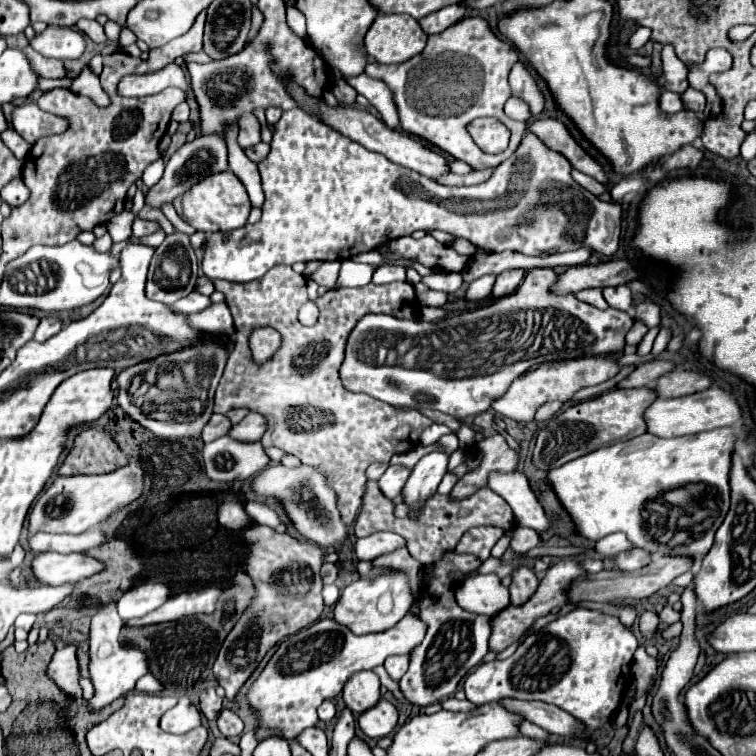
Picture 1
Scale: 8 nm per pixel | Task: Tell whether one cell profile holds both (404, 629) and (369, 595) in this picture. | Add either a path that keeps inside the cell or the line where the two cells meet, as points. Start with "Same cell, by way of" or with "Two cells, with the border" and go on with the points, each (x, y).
Two cells, with the border (332, 615), (339, 624), (344, 624), (349, 627), (351, 632), (361, 635), (389, 630), (399, 620), (402, 620), (407, 612), (415, 608)

